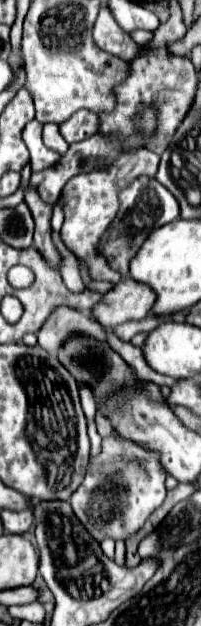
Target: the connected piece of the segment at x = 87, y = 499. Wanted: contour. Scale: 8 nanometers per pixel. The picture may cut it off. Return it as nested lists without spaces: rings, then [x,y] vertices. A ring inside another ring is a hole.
[[[103,438],[103,452],[91,458],[83,484],[71,496],[71,506],[95,540],[105,536],[127,538],[137,532],[149,514],[165,500],[165,472],[155,454],[141,450],[125,438]]]

